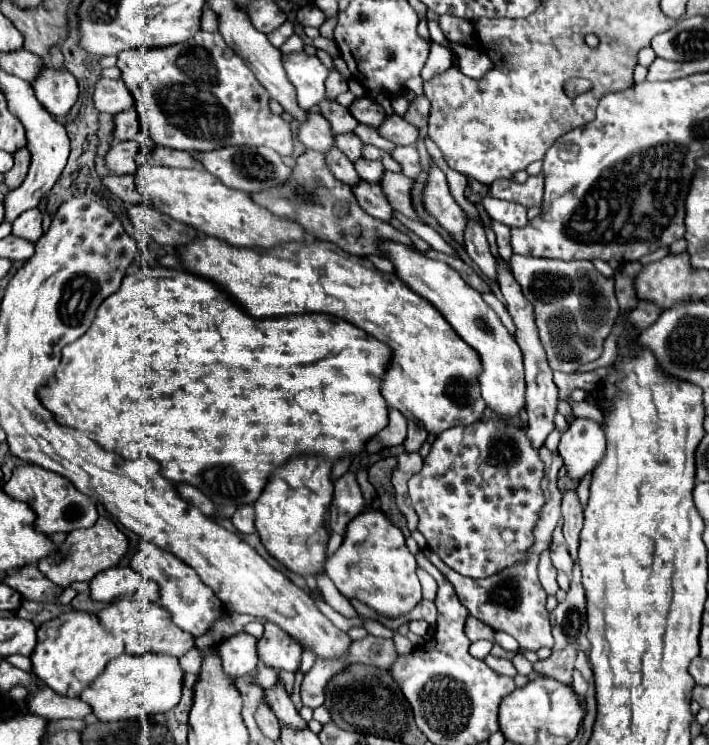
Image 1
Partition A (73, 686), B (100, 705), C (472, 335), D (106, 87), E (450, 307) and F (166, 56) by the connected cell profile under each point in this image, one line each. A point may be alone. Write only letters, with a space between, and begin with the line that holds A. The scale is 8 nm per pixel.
A
B
C E
D
F

